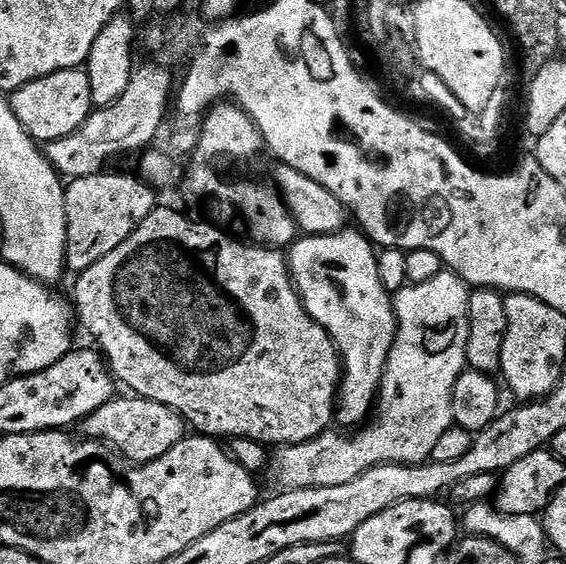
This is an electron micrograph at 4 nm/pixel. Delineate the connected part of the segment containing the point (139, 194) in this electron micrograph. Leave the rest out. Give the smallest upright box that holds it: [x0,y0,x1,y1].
[65,173,159,272]

